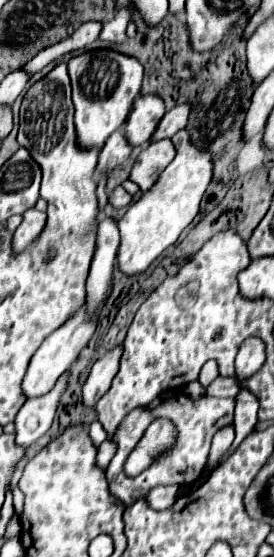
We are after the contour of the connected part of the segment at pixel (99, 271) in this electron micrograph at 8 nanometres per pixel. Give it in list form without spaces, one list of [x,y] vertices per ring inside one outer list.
[[[104,218],[98,224],[98,236],[96,236],[96,252],[90,266],[90,276],[86,282],[86,300],[90,312],[102,306],[102,302],[108,296],[108,288],[112,282],[112,270],[116,252],[120,246],[120,234],[116,228],[116,222],[112,218]]]

